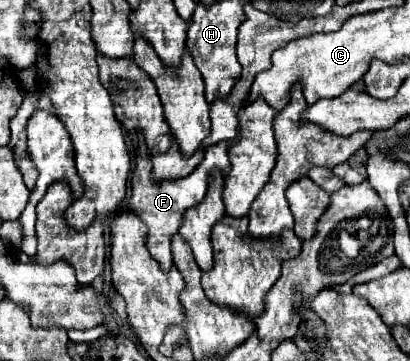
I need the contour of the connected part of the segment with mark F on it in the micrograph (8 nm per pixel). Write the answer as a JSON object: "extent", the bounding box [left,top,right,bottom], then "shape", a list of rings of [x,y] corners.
{"extent":[130,136,232,272],"shape":[[[140,136],[140,144],[138,144],[138,156],[136,156],[136,168],[132,174],[132,198],[130,198],[130,206],[132,210],[140,216],[140,220],[148,226],[148,250],[152,254],[154,260],[158,260],[160,268],[164,272],[168,272],[172,268],[172,250],[170,250],[170,238],[172,234],[178,232],[178,226],[182,222],[182,214],[194,206],[200,204],[200,200],[204,200],[206,190],[208,190],[208,174],[218,168],[224,174],[230,170],[230,160],[228,160],[228,146],[232,142],[220,142],[216,146],[210,146],[206,150],[206,158],[202,160],[202,164],[190,174],[184,176],[180,180],[164,180],[164,182],[154,182],[152,176],[152,160],[150,154],[146,150],[146,144]]]}

